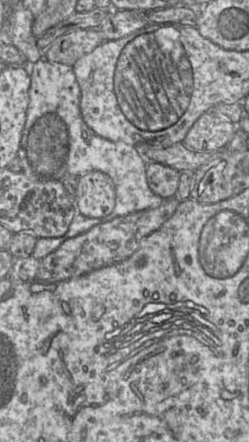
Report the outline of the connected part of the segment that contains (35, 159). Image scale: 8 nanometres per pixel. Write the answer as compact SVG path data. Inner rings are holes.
M44 58L37 61L31 75L27 120L17 157L21 160L22 172L28 178L40 182L62 182L65 176L81 177L93 171L107 174L115 184L115 207L103 218L89 218L77 212L63 236L38 238L31 254L38 260L55 251L65 240L96 225L138 211L157 208L165 201L148 186L149 162L143 153L123 142L112 142L96 135L82 118L80 98L81 90L72 66L50 62Z

